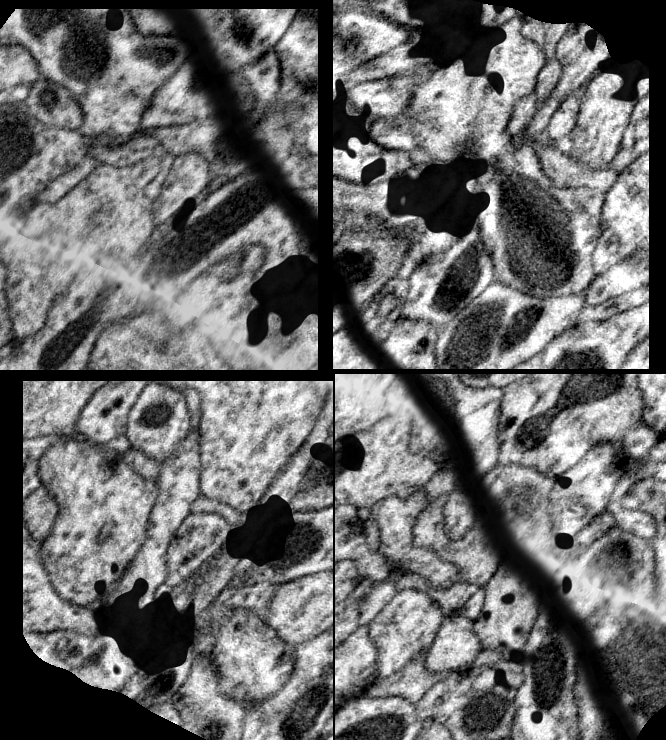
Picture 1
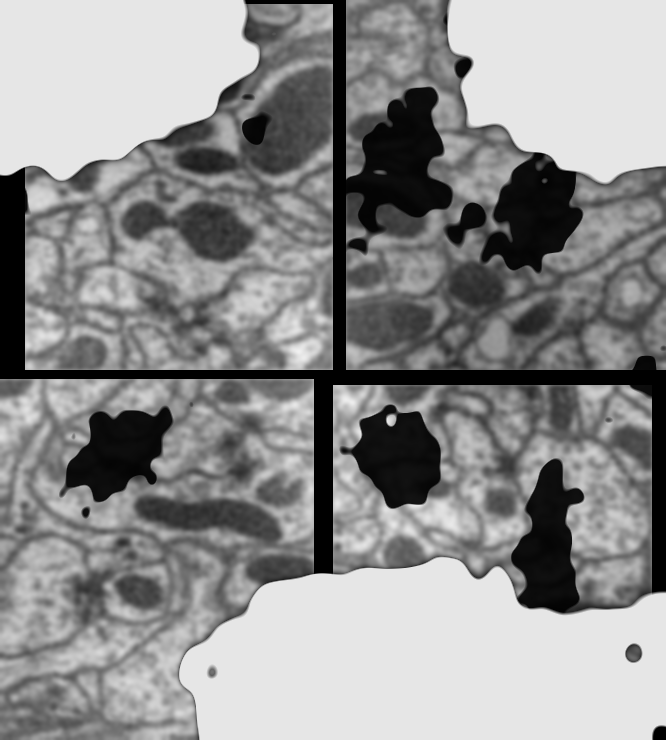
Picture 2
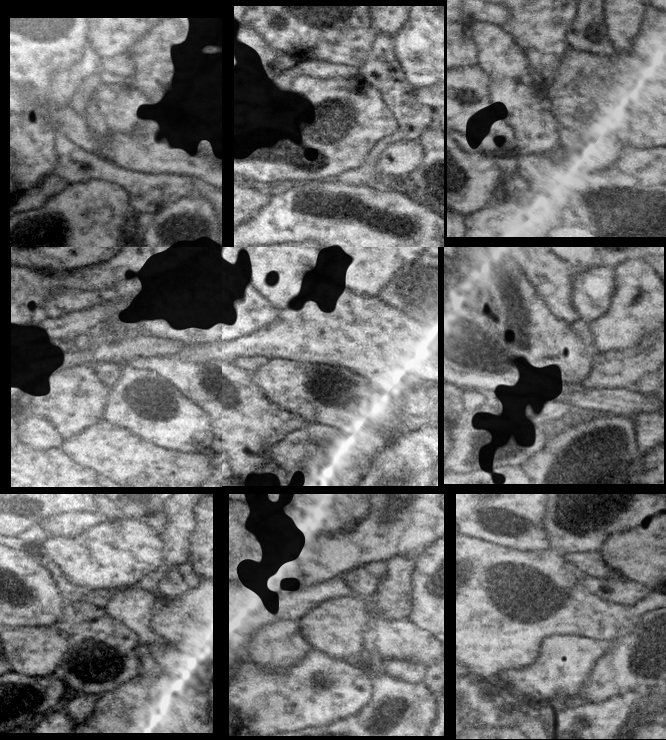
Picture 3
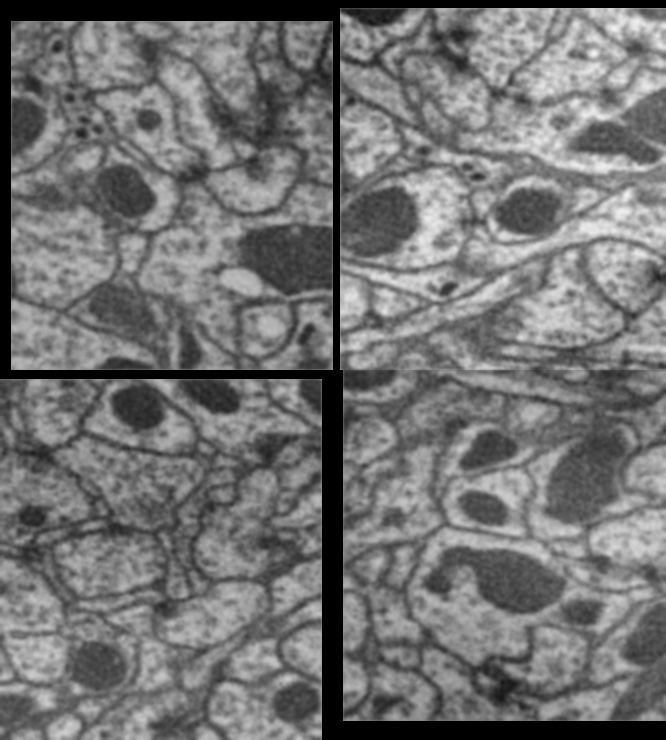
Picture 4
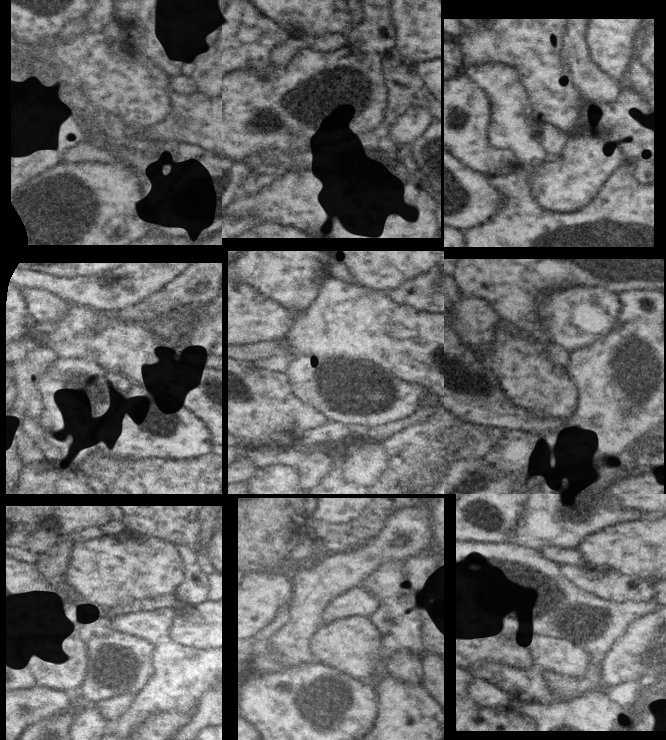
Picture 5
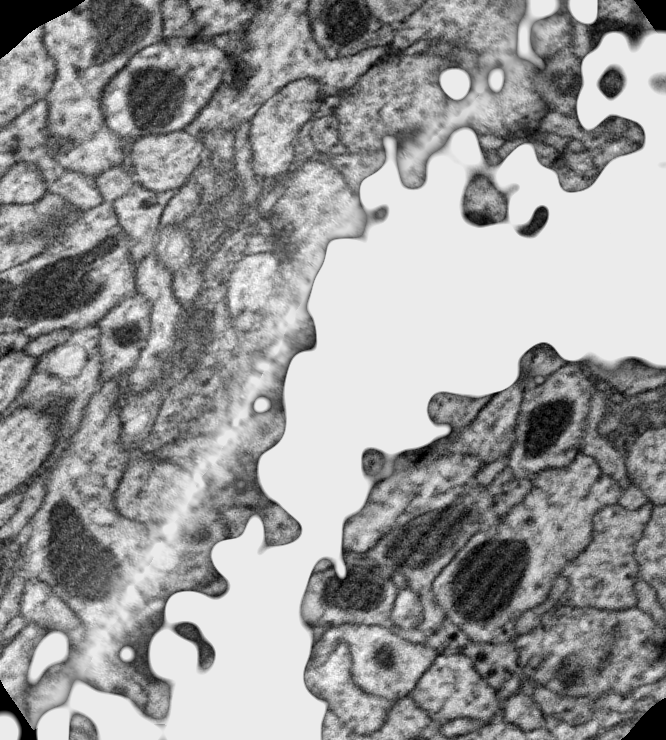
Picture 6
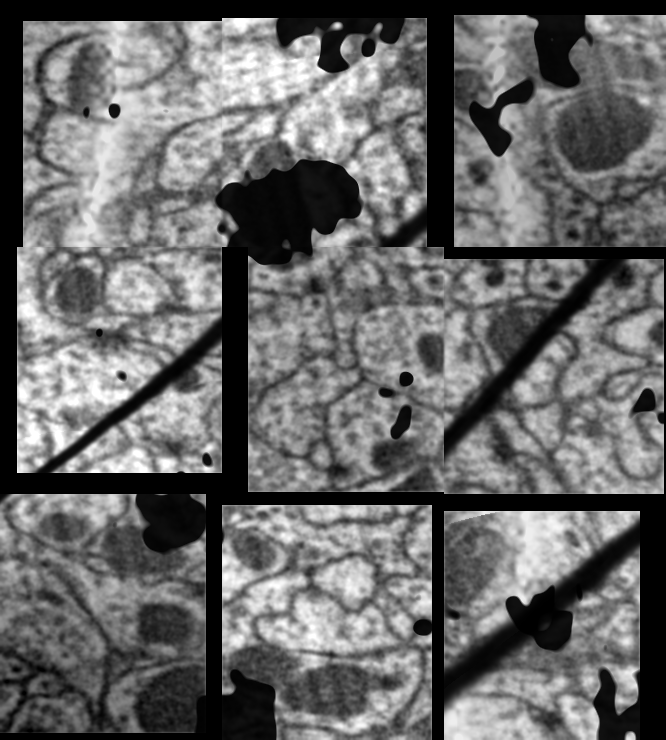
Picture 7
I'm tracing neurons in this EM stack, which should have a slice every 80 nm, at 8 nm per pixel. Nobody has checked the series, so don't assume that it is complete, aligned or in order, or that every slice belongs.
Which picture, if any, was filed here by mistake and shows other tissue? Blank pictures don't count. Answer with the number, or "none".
none

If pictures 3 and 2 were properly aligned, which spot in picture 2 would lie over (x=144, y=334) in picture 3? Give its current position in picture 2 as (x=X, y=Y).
(x=102, y=716)

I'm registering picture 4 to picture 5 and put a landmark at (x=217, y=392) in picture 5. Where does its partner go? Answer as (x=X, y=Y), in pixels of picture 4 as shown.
(x=199, y=385)

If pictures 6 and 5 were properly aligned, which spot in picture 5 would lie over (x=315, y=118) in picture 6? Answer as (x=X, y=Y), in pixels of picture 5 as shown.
(x=195, y=603)

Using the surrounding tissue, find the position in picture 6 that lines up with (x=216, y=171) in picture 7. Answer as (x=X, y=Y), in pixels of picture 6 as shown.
(x=303, y=138)

